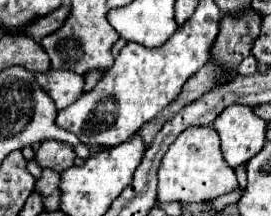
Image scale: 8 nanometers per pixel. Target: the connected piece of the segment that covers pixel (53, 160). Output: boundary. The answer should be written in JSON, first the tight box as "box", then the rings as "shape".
{"box":[35,142,75,172],"shape":[[[41,142],[39,150],[35,152],[35,158],[37,158],[41,168],[49,166],[53,170],[63,172],[65,168],[73,166],[75,150],[67,142]]]}

